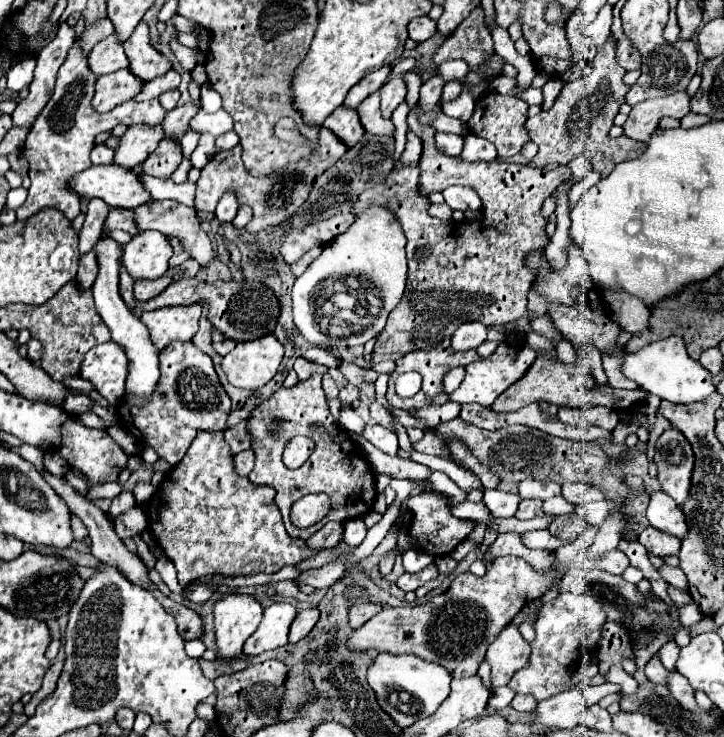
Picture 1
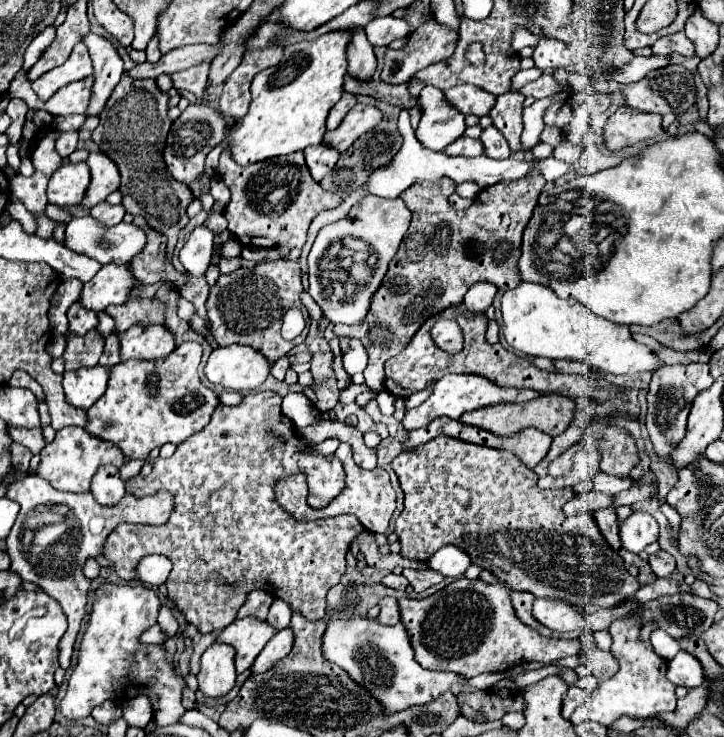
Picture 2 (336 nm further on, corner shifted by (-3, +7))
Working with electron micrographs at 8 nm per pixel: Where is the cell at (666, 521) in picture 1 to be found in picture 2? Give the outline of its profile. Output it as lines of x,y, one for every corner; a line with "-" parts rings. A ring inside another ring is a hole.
634,511
620,523
620,539
628,551
640,553
646,545
658,539
658,523
650,513

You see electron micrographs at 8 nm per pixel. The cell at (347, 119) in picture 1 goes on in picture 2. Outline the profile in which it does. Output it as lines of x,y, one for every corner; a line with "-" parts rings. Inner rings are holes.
320,143
320,145
308,147
304,151
304,157
306,157
306,165
308,165
308,171
314,177
314,181
322,181
322,177
330,169
334,169
340,153
336,149
332,149
332,147
326,147
324,143

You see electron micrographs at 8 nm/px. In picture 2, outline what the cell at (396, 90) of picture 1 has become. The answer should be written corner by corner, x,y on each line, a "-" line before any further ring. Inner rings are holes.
354,105
348,115
344,117
344,121
340,123
338,129
334,131
328,131
324,135
324,143
334,147
336,151
346,151
362,133
374,129
382,119
382,113
376,109
376,107
370,107
370,105

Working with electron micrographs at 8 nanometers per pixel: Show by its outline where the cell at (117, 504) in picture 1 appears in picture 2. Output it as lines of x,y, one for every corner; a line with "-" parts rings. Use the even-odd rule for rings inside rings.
272,391
248,393
248,395
244,395
242,401
240,401
238,405
234,405
234,407
218,405
218,409
212,413
212,421
210,421
200,433
196,433
196,435
188,437
184,443
180,443
180,445
176,447
176,453
174,453
170,459
158,459
158,461
154,463
154,469
152,469
152,473
150,473
148,477
140,477
140,475
138,475
138,477
134,477
134,479
126,481
126,491
134,493
136,497
146,497
146,495
152,495
152,493
156,493
156,491
160,491
160,489
174,493
176,507
174,507
174,511
172,511
172,515
170,515
170,521
168,521
166,525
162,525
162,527
142,527
142,525
130,525
130,523
118,525
118,527
110,533
110,537
108,537
108,541
106,541
106,559
114,561
114,569
116,569
116,573
118,573
120,579
124,579
124,581
134,581
134,579
132,579
132,569
136,569
136,565
138,565
138,561
140,561
142,557
152,555
152,553
170,557
174,569
172,569
172,573
170,573
170,577
168,577
168,595
170,595
170,599
174,601
176,609
184,615
184,619
186,619
188,623
196,625
200,633
220,631
220,629
224,629
226,625
230,625
230,623
236,619
238,609
244,605
246,593
250,593
250,591
254,591
254,589
264,589
264,591
268,591
272,597
286,601
294,611
300,611
300,613
302,613
306,619
310,619
310,621
324,619
324,615
326,615
326,593
328,593
328,589
334,587
334,585
340,581
340,577
344,575
344,571
346,571
346,559
344,559
344,557
346,557
346,553
348,553
348,549
350,549
350,543
354,541
354,537
356,537
358,533
364,531
362,523
360,523
356,517
350,517
350,515
332,517
332,519
326,519
326,521
296,521
294,517
290,517
290,513
286,513
286,511
278,505
276,495
274,495
274,487
276,487
276,483
278,483
280,479
286,479
286,477
290,477
290,475
294,475
294,473
304,473
304,475
308,477
310,483
344,483
344,469
342,469
340,461
338,461
334,455
326,457
326,455
314,453
314,445
306,443
306,441
298,435
298,431
294,429
294,423
282,413
280,405
282,405
282,397
280,397
278,393
272,393

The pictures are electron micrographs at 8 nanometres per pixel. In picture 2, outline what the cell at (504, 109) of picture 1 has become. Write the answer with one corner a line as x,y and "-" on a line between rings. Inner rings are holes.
508,91
496,99
494,109
490,111
490,119
496,129
502,131
506,141
510,143
512,151
524,149
520,143
522,135
522,101
524,95

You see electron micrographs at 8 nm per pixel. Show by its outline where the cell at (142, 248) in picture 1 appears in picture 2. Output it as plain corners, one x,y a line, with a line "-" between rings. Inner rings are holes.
104,265
94,279
82,285
82,293
78,303
84,309
100,313
108,305
122,305
126,303
130,291
134,287
134,275
128,265

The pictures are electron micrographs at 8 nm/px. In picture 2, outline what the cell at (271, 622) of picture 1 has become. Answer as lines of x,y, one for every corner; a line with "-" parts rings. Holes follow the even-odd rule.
246,617
246,619
236,619
226,629
222,629
222,633
216,637
216,641
222,641
222,643
234,647
236,671
244,673
246,669
250,669
250,665
254,663
258,653
272,639
272,635
274,635
274,629
266,621

